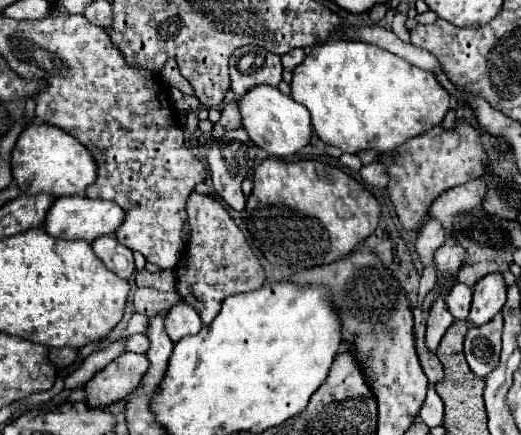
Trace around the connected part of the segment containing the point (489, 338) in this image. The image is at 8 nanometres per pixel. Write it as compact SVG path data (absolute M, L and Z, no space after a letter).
M497 314L491 322L475 326L465 336L465 358L475 376L487 378L499 366L503 316Z

